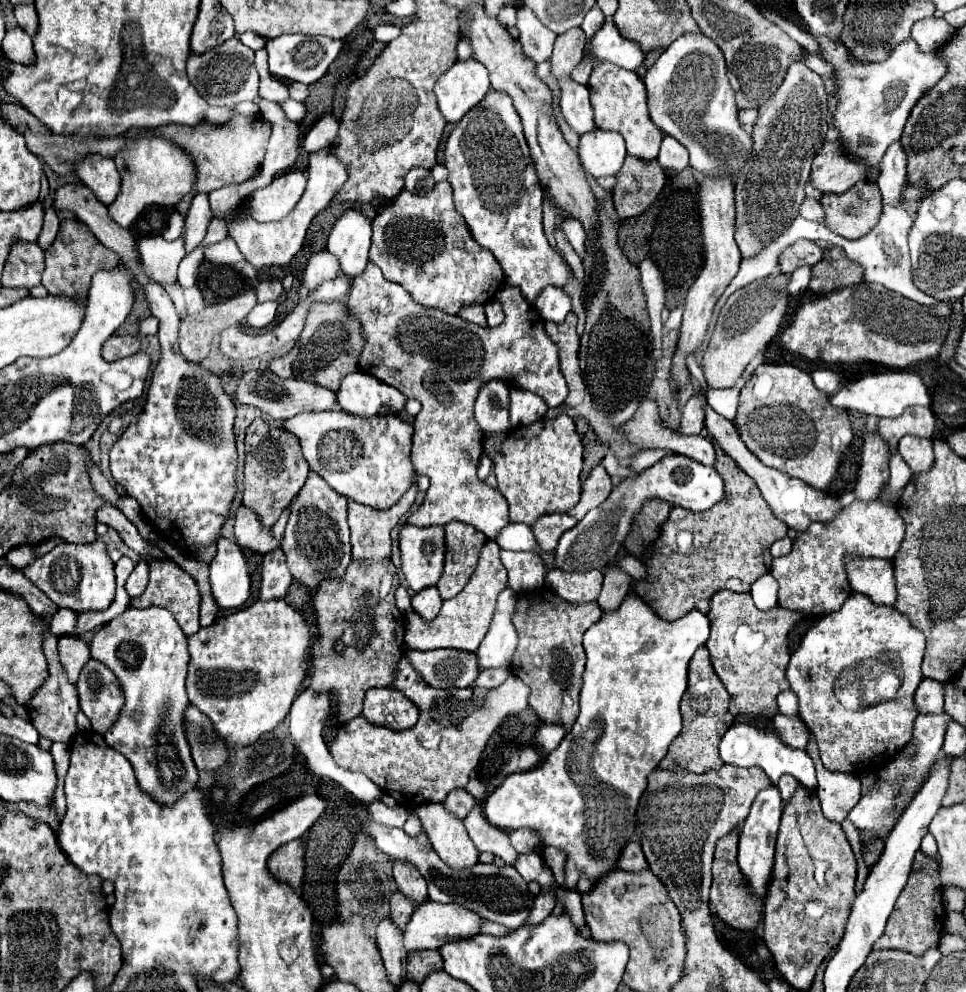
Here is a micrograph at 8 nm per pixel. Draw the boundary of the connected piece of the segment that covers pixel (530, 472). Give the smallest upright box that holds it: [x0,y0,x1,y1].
[492,412,582,526]

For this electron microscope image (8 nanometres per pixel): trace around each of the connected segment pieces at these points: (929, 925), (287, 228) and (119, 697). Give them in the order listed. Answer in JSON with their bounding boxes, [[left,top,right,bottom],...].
[[874,850,946,956],[228,148,348,268],[76,660,124,734]]

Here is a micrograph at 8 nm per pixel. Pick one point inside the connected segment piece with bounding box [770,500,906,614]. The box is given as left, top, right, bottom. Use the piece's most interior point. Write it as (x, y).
(812, 578)

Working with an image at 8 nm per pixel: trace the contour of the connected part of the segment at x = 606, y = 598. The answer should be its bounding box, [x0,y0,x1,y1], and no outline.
[596,566,632,612]

